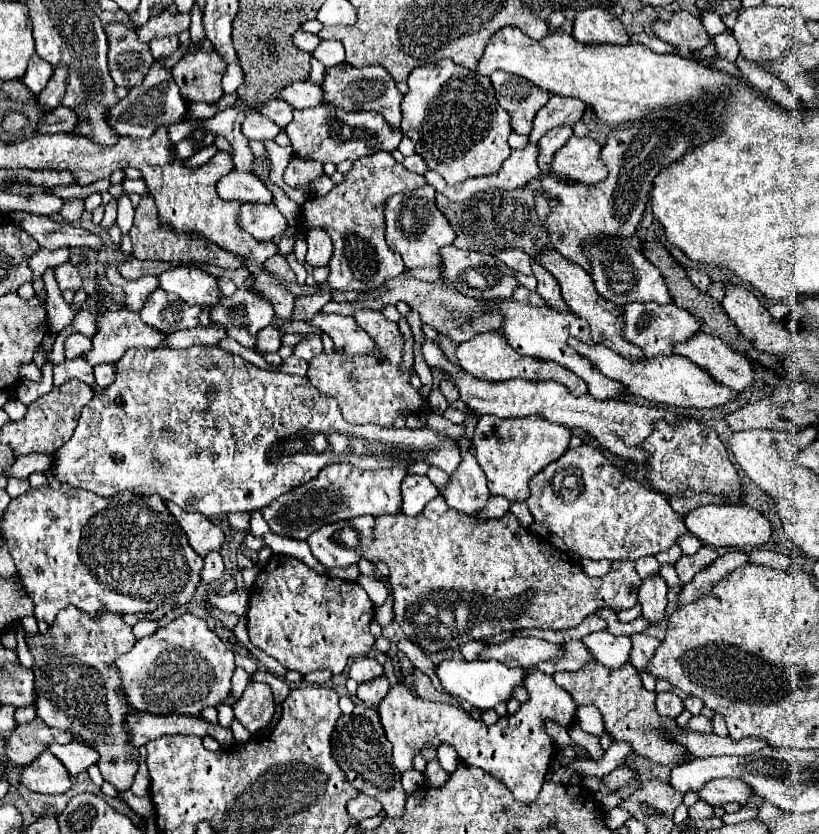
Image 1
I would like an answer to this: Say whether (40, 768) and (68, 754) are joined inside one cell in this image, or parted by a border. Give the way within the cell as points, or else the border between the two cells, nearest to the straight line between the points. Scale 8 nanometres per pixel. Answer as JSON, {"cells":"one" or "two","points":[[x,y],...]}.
{"cells":"two","points":[[49,749],[66,767],[67,773],[74,781]]}

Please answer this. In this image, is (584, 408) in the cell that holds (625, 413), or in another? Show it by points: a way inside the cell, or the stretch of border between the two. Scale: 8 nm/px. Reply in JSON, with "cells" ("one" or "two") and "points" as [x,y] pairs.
{"cells":"one","points":[[584,406]]}

